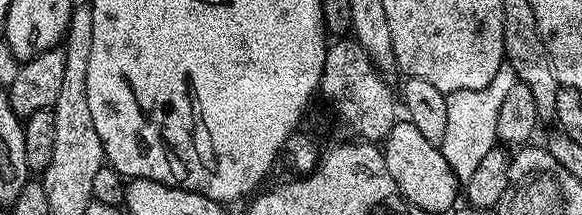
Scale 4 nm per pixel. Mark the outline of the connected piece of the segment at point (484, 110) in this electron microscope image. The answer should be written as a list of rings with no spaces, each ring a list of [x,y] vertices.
[[[505,63],[499,68],[497,75],[493,75],[493,83],[489,83],[489,87],[481,87],[477,91],[457,91],[447,94],[449,124],[441,148],[445,155],[445,163],[449,163],[453,175],[459,178],[460,182],[465,183],[469,180],[473,171],[477,171],[481,158],[496,148],[498,111],[505,100],[505,95],[516,83],[513,67]]]

